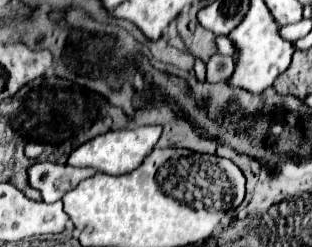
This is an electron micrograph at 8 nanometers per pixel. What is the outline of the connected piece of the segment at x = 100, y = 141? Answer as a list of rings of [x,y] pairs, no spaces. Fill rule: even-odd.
[[[139,126],[133,130],[111,130],[107,134],[101,134],[81,144],[77,150],[73,150],[73,154],[69,156],[69,164],[71,166],[91,166],[99,172],[113,174],[113,176],[129,174],[143,164],[143,160],[151,154],[155,144],[159,142],[161,134],[163,134],[163,126]]]

